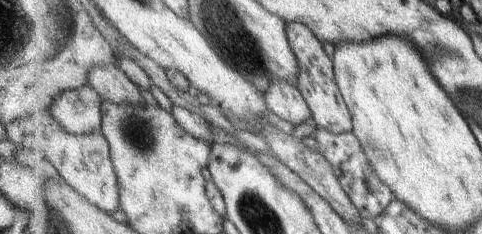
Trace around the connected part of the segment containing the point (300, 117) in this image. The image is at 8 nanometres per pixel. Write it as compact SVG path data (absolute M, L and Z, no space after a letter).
M282 78L272 80L272 86L268 88L265 96L269 112L294 126L302 125L306 120L313 119L302 92L297 86Z

